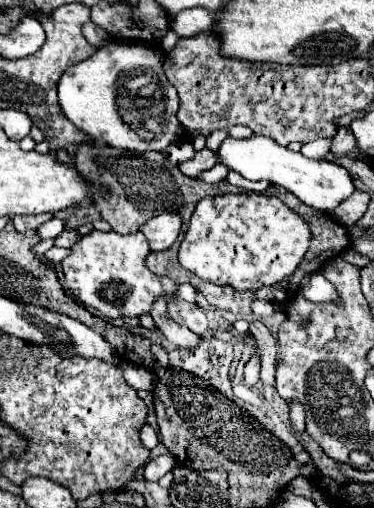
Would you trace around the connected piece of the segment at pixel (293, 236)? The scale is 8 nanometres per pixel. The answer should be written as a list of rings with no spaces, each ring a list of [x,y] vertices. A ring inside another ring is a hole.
[[[223,194],[203,198],[189,222],[189,230],[179,248],[179,262],[185,270],[213,284],[229,284],[235,290],[259,290],[271,286],[295,272],[305,252],[309,250],[311,228],[279,198],[265,194]]]

